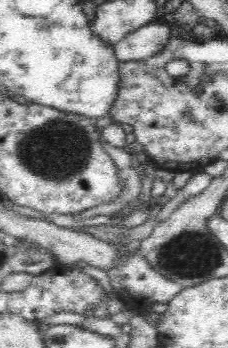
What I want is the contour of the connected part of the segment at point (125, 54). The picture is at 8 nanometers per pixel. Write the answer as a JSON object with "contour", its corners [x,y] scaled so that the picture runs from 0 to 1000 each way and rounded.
{"contour":[[[654,66],[561,95],[496,132],[522,178],[601,178],[697,155],[732,124],[768,121],[741,72]]]}

